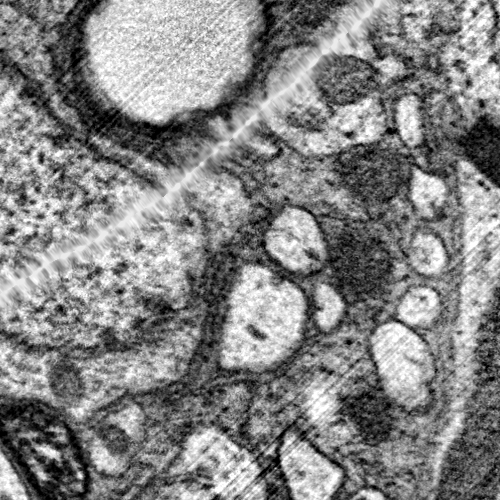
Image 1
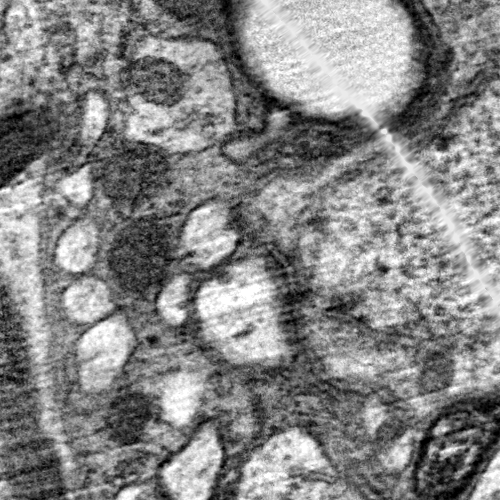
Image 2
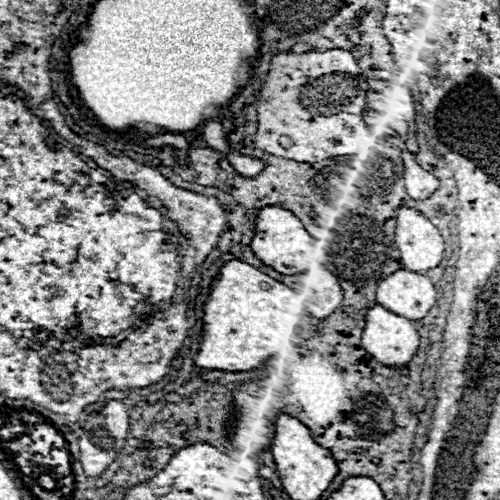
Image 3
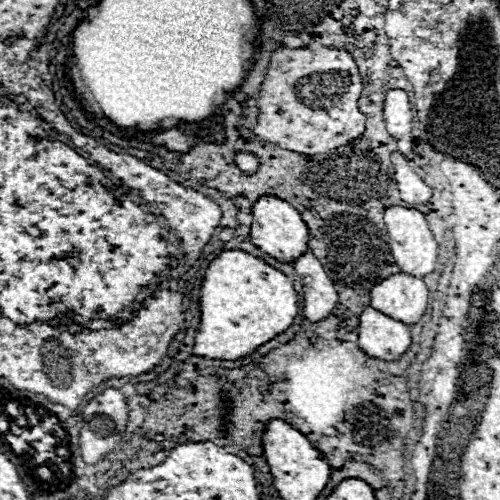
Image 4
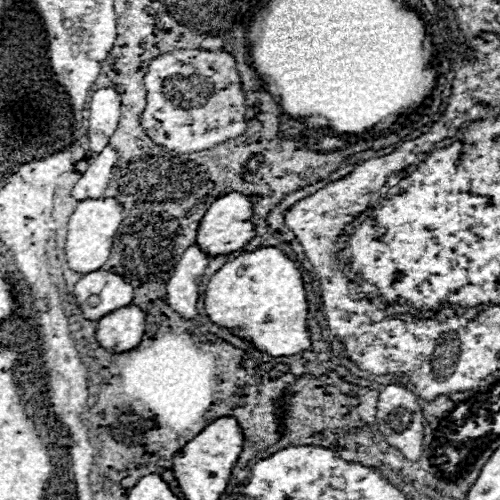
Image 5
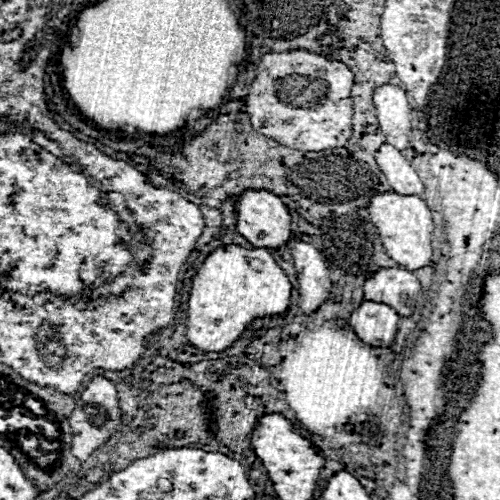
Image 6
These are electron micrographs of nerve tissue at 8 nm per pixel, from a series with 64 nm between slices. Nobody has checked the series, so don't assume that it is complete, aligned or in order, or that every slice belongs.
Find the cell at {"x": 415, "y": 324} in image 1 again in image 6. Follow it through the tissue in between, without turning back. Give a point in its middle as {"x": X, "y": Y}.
{"x": 397, "y": 287}

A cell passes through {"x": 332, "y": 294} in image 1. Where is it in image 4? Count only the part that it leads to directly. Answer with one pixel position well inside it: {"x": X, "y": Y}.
{"x": 321, "y": 298}

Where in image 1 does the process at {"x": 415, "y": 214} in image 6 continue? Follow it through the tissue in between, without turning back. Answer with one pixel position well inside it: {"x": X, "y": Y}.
{"x": 428, "y": 255}

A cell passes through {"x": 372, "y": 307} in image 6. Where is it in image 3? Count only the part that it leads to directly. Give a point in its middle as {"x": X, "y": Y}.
{"x": 393, "y": 339}

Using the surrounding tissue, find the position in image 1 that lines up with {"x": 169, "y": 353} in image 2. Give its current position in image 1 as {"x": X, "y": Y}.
{"x": 331, "y": 354}

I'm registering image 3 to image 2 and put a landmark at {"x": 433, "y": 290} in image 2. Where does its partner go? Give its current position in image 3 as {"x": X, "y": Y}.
{"x": 60, "y": 301}

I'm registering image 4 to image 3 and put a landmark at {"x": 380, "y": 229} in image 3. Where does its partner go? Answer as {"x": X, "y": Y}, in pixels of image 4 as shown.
{"x": 377, "y": 236}

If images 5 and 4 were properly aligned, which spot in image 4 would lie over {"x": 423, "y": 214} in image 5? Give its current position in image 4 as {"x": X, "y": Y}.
{"x": 76, "y": 214}

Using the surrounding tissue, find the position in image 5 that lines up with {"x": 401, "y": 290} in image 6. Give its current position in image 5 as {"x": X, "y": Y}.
{"x": 98, "y": 290}

